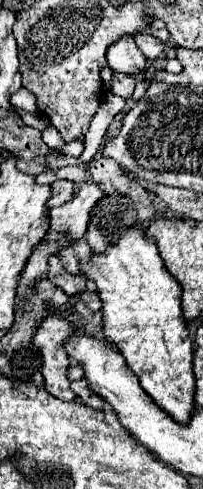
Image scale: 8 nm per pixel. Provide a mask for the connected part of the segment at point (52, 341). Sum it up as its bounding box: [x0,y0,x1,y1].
[33,316,75,400]

